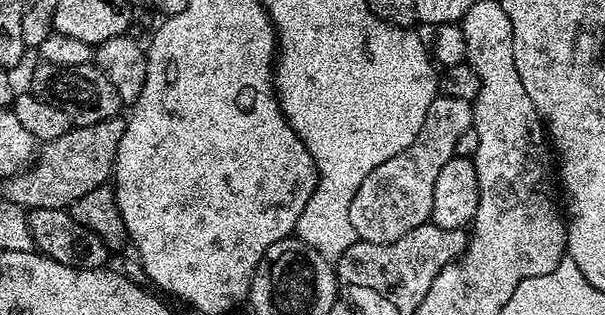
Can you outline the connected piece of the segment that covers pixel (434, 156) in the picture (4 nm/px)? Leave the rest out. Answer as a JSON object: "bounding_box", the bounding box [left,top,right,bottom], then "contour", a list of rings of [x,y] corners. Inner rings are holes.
{"bounding_box":[350,96,472,244],"contour":[[[437,96],[430,104],[430,112],[426,112],[422,132],[418,132],[414,144],[393,152],[390,160],[375,163],[358,192],[354,192],[354,200],[350,200],[350,224],[354,224],[357,239],[370,244],[386,244],[429,221],[438,172],[442,172],[446,160],[456,157],[454,144],[458,136],[470,128],[472,102],[454,96]]]}

